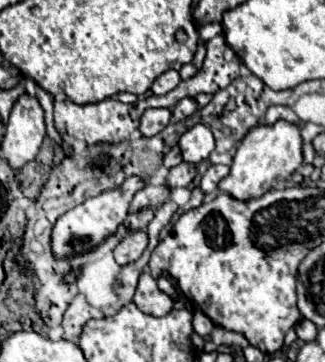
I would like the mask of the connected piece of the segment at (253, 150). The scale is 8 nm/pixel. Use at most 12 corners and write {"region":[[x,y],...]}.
{"region":[[286,120],[258,124],[240,142],[218,188],[260,198],[302,160]]}

